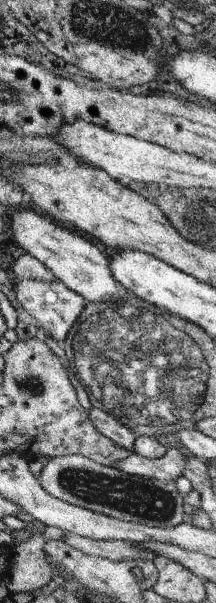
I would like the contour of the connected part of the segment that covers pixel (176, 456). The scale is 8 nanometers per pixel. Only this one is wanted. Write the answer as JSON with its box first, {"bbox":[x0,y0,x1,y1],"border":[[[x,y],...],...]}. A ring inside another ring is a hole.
{"bbox":[114,447,184,481],"border":[[[170,447],[160,458],[142,458],[135,453],[129,453],[125,459],[114,466],[125,475],[136,475],[144,478],[175,481],[182,475],[184,455],[179,448]]]}

